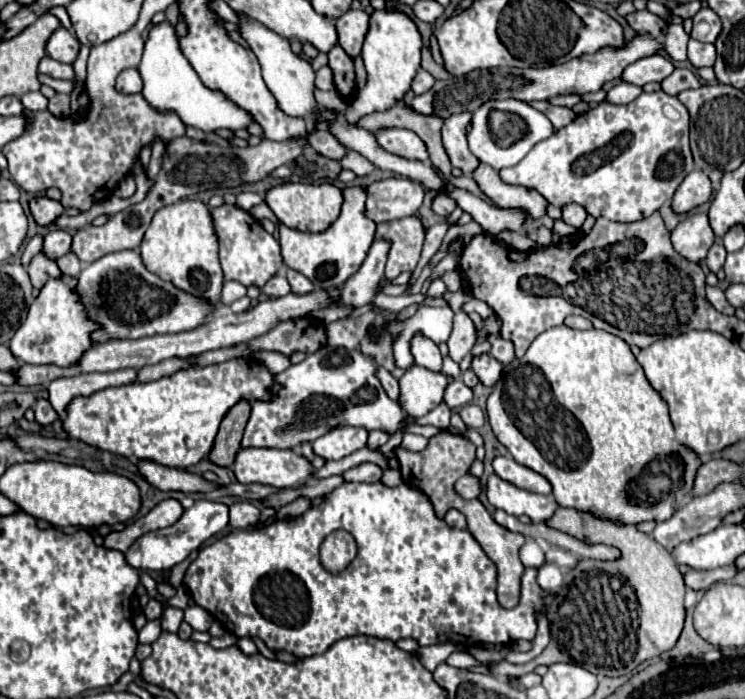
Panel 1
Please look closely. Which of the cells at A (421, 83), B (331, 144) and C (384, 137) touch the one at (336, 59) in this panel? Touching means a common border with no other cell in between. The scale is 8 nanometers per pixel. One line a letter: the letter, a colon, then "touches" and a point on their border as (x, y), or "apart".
A: apart
B: apart
C: apart

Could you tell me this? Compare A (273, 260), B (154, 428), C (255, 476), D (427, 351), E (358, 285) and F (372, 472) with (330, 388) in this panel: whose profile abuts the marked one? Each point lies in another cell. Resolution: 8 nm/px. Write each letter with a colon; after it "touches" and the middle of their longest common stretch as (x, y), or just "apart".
A: apart
B: touches (275, 396)
C: touches (268, 447)
D: apart
E: apart
F: apart

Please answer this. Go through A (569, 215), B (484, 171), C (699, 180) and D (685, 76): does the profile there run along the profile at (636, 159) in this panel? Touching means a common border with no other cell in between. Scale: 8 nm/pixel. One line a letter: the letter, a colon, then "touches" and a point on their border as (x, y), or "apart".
A: touches (578, 204)
B: touches (523, 187)
C: touches (682, 181)
D: touches (668, 94)

